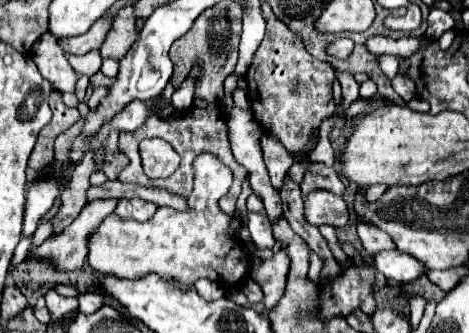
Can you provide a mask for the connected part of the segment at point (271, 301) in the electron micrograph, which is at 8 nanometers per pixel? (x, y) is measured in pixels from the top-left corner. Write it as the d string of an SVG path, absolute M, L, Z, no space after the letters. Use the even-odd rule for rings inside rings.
M280 250L274 254L272 260L264 260L260 264L260 268L250 272L252 280L256 284L260 284L262 292L264 292L266 312L270 312L278 304L278 300L282 298L284 288L286 288L288 268L290 268L290 258L286 256L286 250Z

